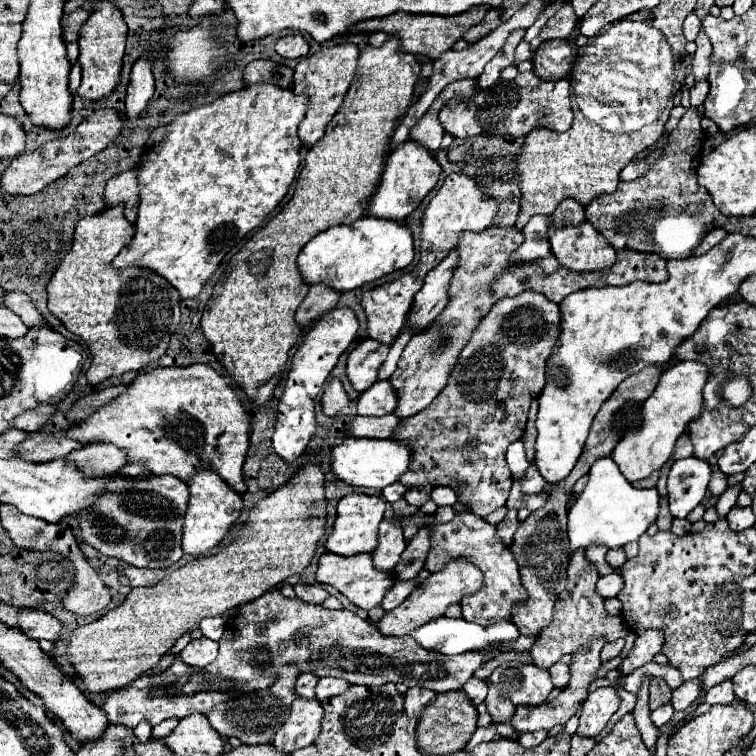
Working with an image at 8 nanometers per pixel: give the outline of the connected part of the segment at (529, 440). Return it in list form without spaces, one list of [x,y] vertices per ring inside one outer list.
[[[533,400],[531,402],[531,410],[529,410],[529,422],[527,422],[527,430],[525,430],[525,434],[523,434],[523,440],[525,440],[525,450],[527,450],[527,460],[529,462],[533,462],[533,454],[535,454],[535,450],[533,450],[533,444],[535,444],[535,436],[537,436],[537,432],[535,432],[535,414],[537,414],[537,400]]]

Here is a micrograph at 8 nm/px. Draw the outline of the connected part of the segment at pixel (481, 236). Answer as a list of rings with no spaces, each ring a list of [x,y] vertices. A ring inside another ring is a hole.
[[[489,228],[483,232],[463,234],[459,238],[455,246],[455,250],[459,252],[459,262],[451,278],[451,302],[447,302],[443,314],[439,314],[439,318],[431,322],[427,330],[411,338],[411,342],[405,346],[399,358],[397,370],[391,376],[391,384],[399,396],[399,406],[395,410],[399,418],[409,418],[421,412],[443,390],[465,342],[471,338],[471,332],[475,330],[479,320],[487,314],[487,310],[493,306],[493,302],[497,302],[499,298],[517,296],[523,290],[535,290],[535,292],[543,292],[553,302],[561,302],[571,292],[577,292],[583,288],[623,286],[635,280],[665,282],[669,276],[665,268],[667,260],[659,258],[659,254],[629,252],[629,250],[619,254],[617,262],[609,268],[609,272],[573,272],[567,268],[559,268],[551,276],[545,276],[539,270],[539,266],[517,266],[507,274],[499,276],[501,272],[505,272],[511,252],[521,242],[523,242],[523,234],[515,228]]]

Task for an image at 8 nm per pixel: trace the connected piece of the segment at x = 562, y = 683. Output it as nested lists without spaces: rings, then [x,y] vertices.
[[[563,656],[559,662],[555,662],[549,668],[549,674],[551,674],[551,680],[553,680],[555,688],[565,688],[567,686],[567,682],[569,682],[569,664],[571,664],[571,656]]]

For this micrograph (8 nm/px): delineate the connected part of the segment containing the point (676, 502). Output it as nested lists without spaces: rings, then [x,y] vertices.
[[[689,456],[677,460],[667,476],[667,492],[669,492],[669,510],[675,518],[685,518],[707,492],[707,484],[711,478],[711,466],[707,460]]]

